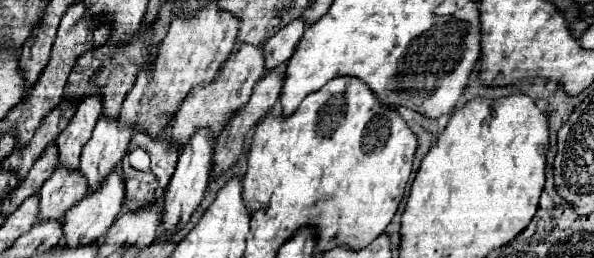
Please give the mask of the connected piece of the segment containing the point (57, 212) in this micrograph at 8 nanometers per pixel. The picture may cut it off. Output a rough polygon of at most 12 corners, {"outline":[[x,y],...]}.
{"outline":[[57,165],[39,191],[39,219],[61,219],[87,195],[79,169]]}

